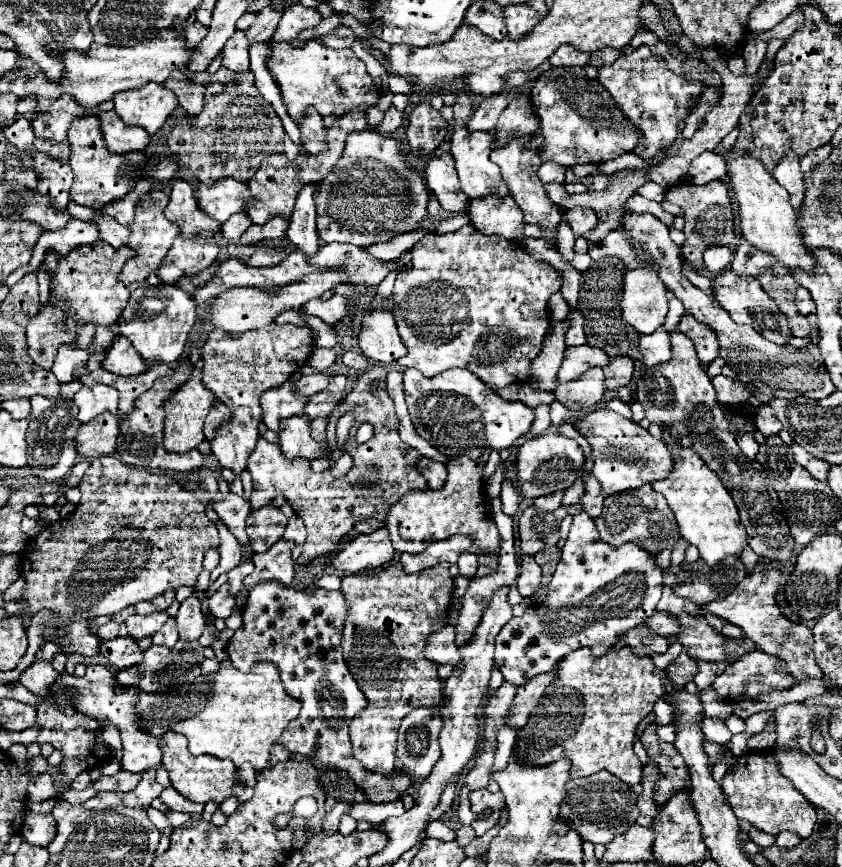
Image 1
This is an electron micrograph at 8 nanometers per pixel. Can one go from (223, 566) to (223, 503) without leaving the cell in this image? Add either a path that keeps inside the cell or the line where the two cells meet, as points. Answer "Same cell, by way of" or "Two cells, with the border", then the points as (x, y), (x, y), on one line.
Two cells, with the border (221, 521), (244, 547), (246, 558)

